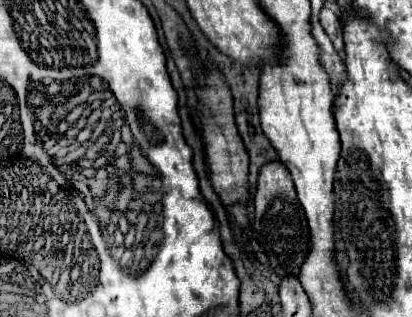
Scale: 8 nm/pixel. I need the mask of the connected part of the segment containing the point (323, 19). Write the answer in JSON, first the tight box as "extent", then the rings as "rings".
{"extent":[320,7,344,51],"rings":[[[324,7],[324,9],[320,11],[320,23],[322,23],[326,35],[332,39],[334,49],[336,49],[336,51],[342,51],[342,49],[344,49],[344,43],[342,43],[342,23],[340,23],[338,15],[336,15],[334,11],[330,11],[330,9]]]}

